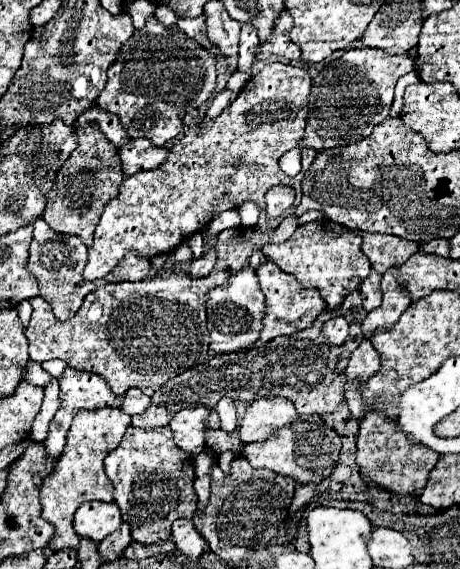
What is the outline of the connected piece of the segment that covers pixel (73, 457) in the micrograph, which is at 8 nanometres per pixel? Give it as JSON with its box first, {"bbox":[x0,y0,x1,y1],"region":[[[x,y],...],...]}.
{"bbox":[41,407,131,551],"region":[[[107,407],[97,411],[79,411],[73,419],[67,445],[55,465],[55,469],[43,479],[41,485],[41,517],[55,527],[55,535],[49,541],[47,549],[61,551],[61,549],[75,549],[81,537],[73,531],[73,515],[85,501],[113,501],[113,485],[103,471],[105,455],[119,445],[127,427],[131,425],[131,415],[127,415],[119,407]]]}

